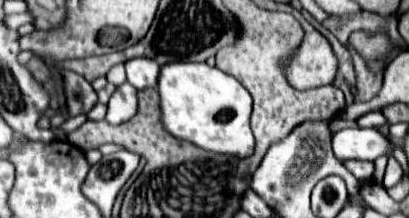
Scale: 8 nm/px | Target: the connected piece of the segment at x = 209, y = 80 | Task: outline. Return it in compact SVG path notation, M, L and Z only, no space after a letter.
M169 63L161 67L157 91L161 97L161 123L175 139L189 141L215 153L247 157L253 153L253 133L249 129L251 95L237 79L209 67L207 63Z

